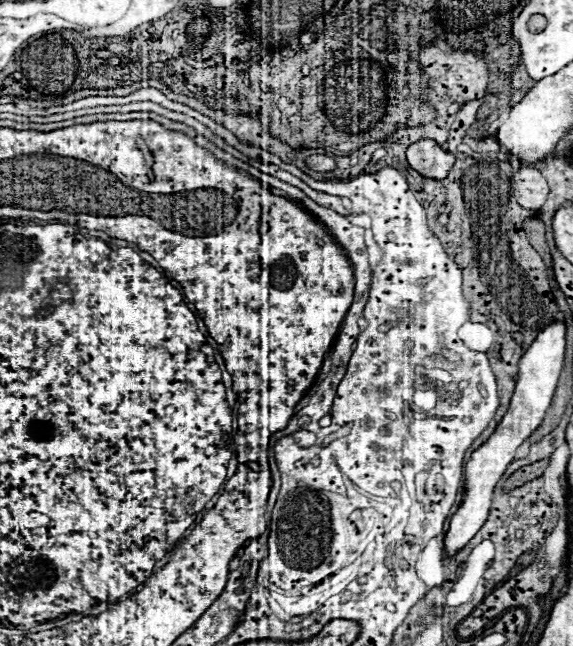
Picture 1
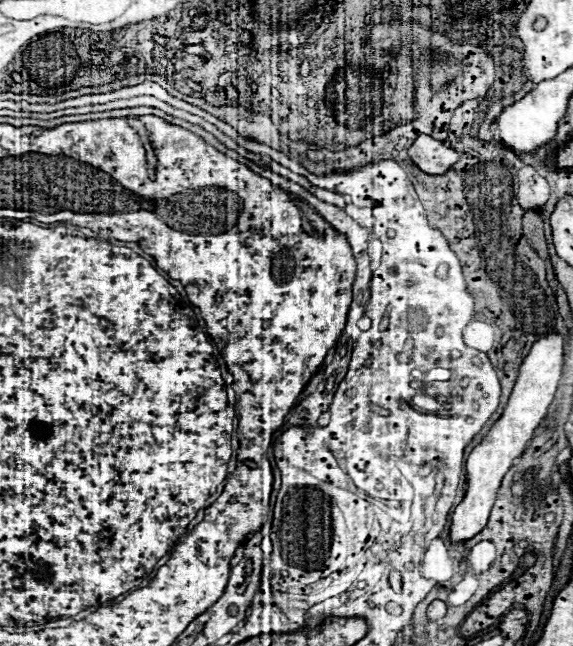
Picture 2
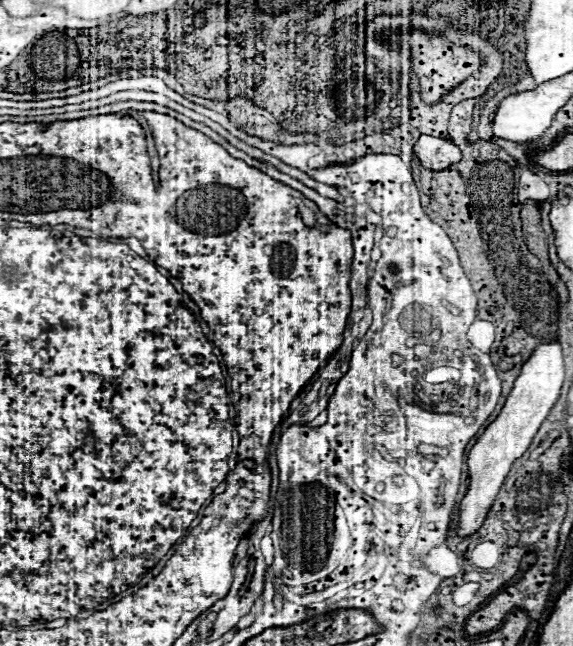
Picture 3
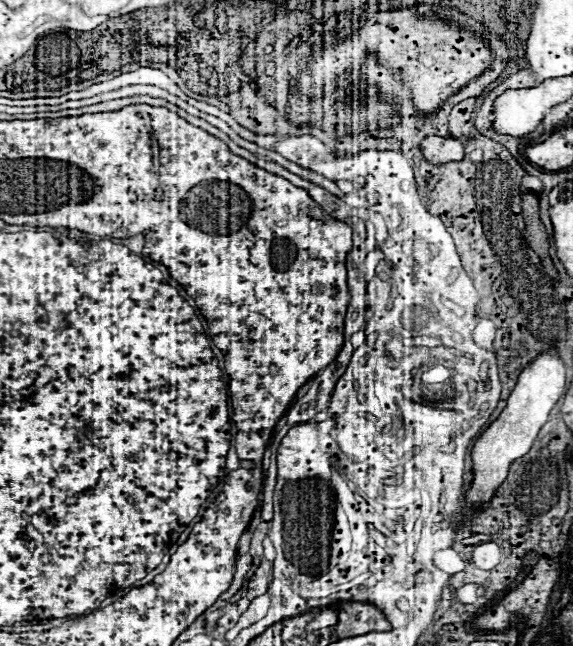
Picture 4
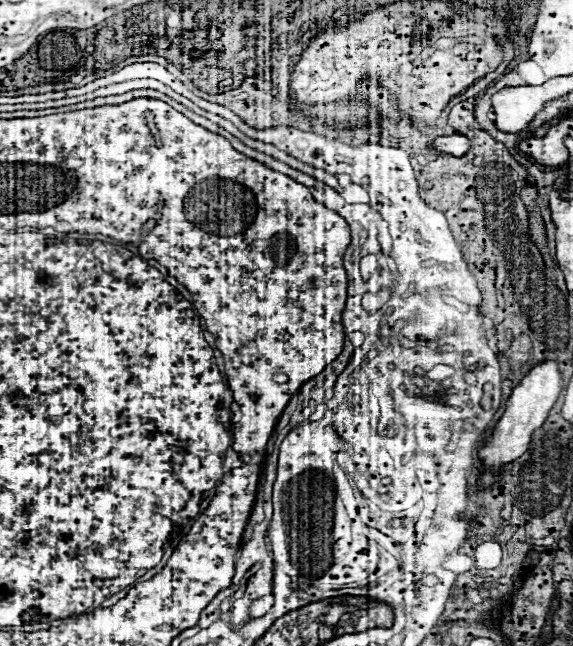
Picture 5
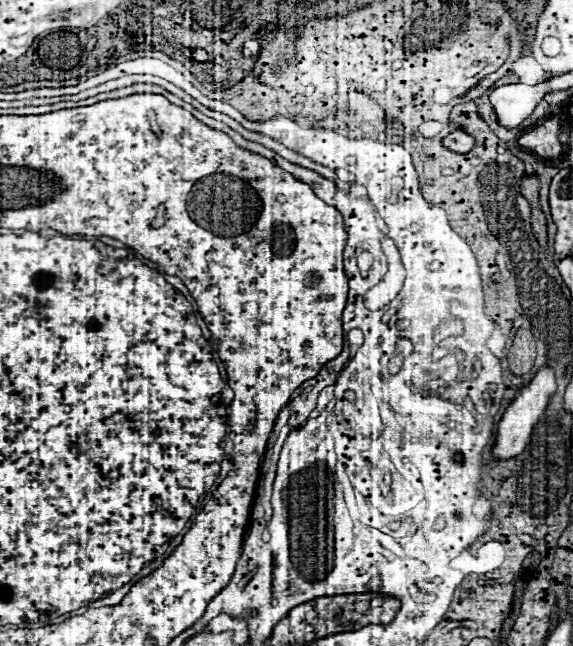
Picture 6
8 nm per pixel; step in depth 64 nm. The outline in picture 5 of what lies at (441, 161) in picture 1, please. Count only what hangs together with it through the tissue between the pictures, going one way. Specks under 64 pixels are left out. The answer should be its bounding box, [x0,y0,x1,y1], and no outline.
[432,134,470,156]

